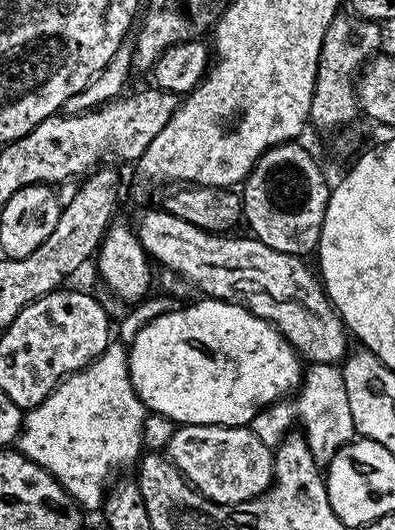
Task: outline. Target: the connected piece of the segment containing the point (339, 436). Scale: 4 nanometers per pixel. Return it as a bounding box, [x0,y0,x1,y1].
[249,364,356,465]

